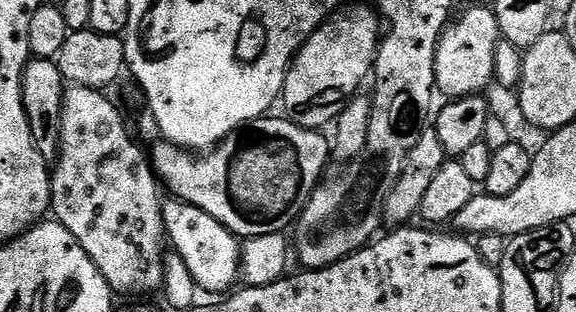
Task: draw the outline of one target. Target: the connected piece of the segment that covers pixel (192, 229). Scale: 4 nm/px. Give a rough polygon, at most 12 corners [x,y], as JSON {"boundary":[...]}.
{"boundary":[[164,201],[174,253],[203,292],[241,276],[242,245],[218,219]]}

